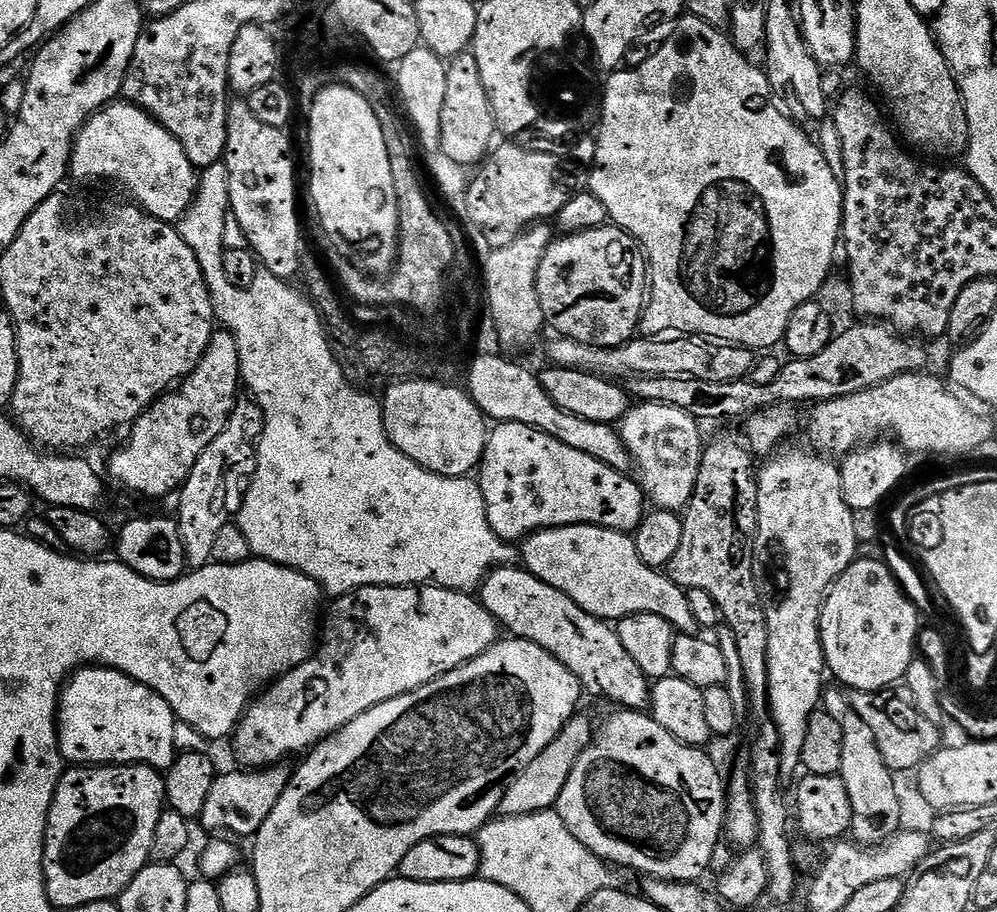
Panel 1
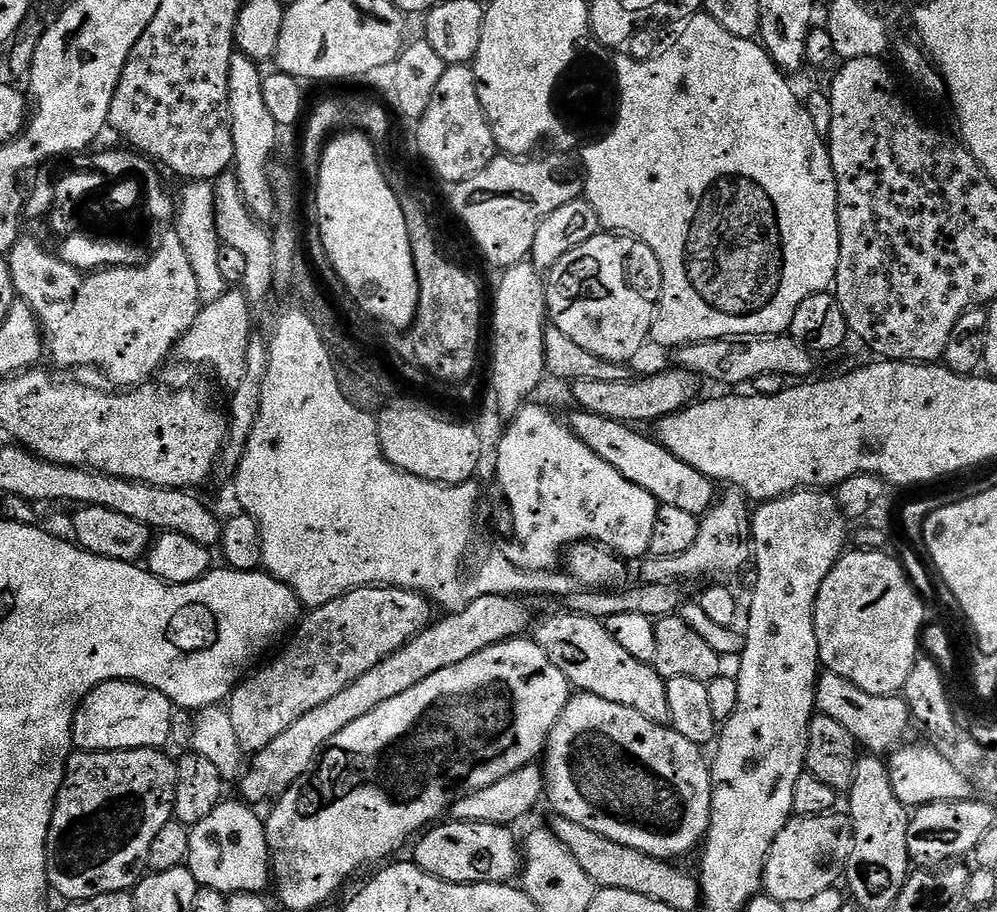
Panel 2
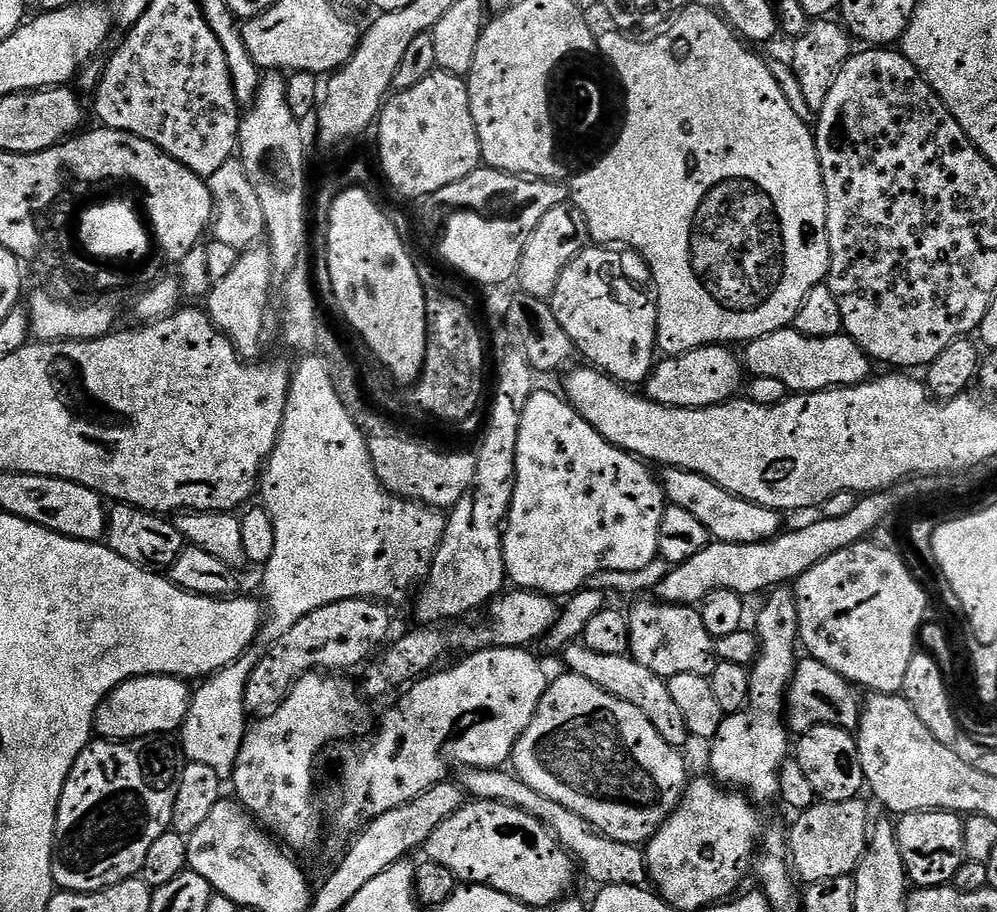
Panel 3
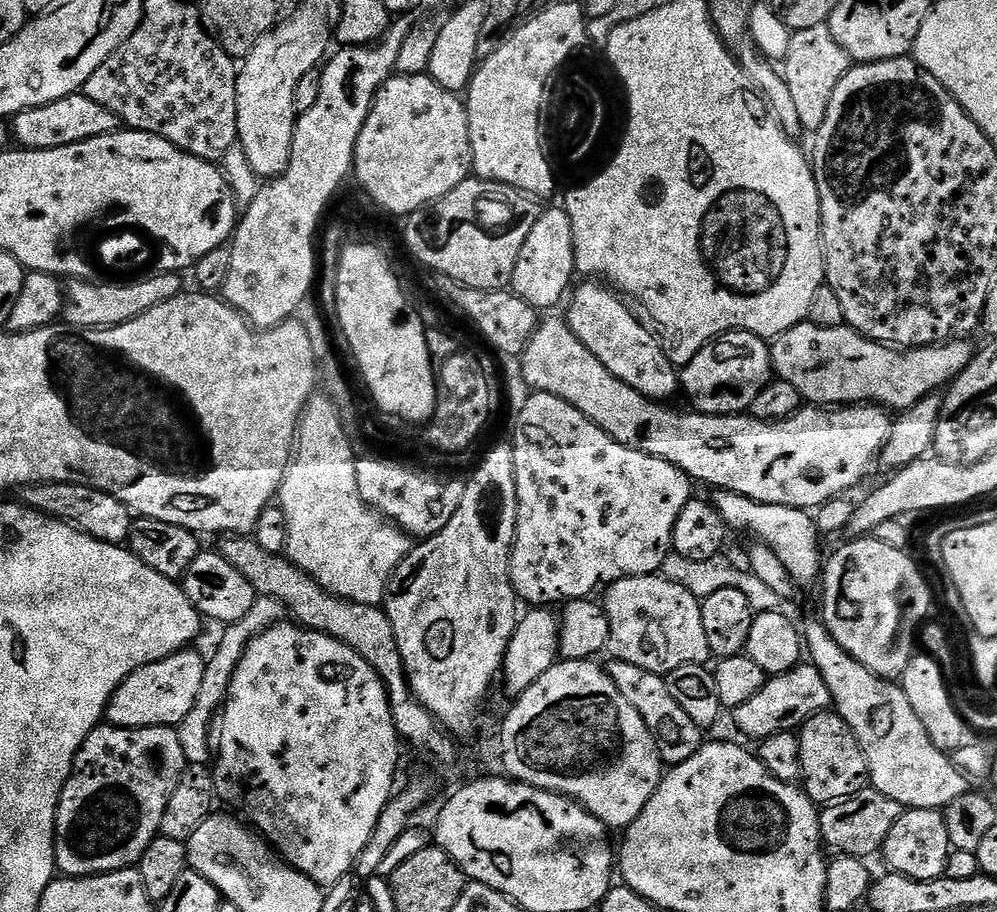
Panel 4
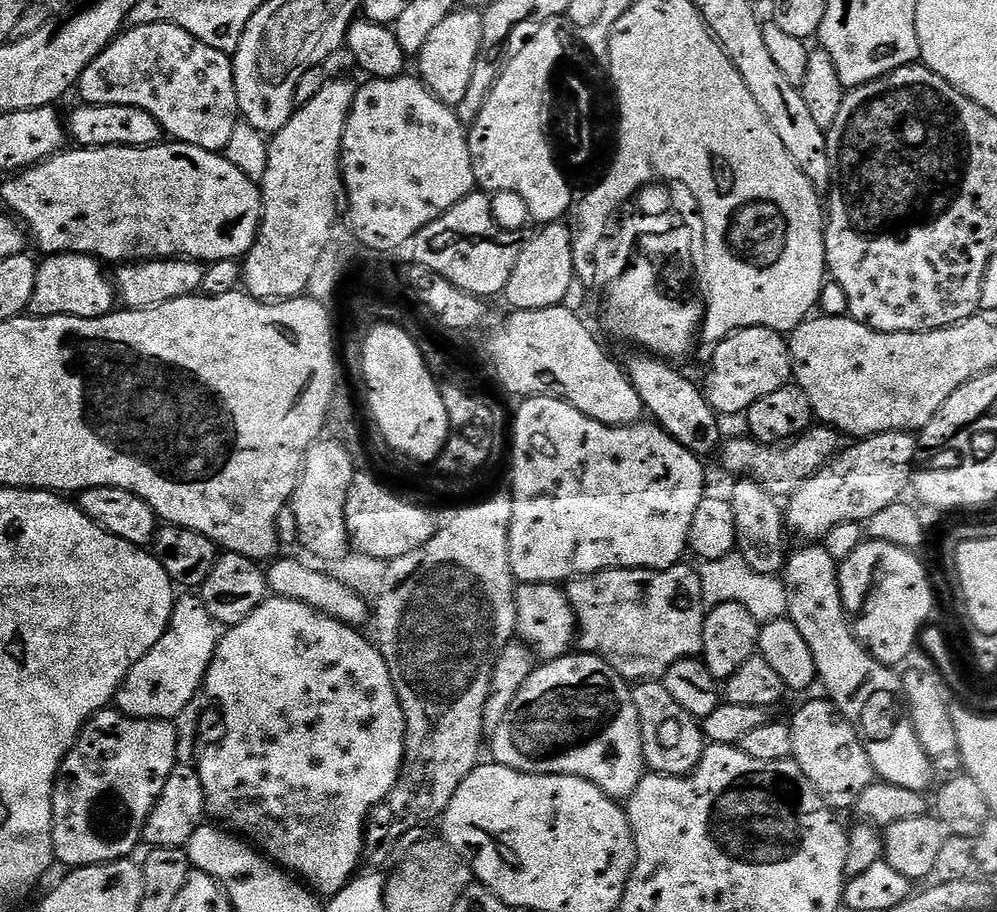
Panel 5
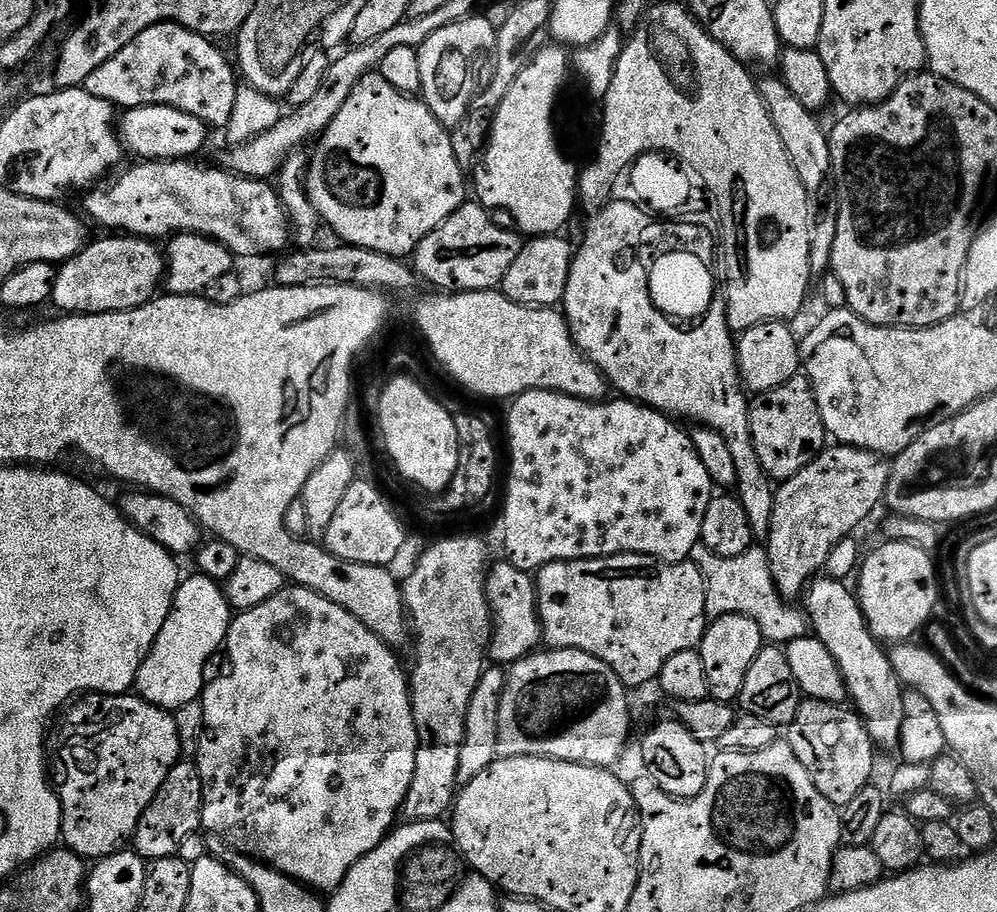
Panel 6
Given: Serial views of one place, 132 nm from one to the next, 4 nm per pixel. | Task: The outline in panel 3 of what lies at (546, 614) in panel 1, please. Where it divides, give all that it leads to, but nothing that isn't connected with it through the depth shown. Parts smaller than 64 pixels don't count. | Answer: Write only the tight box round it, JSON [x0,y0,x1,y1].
[562,642,689,749]

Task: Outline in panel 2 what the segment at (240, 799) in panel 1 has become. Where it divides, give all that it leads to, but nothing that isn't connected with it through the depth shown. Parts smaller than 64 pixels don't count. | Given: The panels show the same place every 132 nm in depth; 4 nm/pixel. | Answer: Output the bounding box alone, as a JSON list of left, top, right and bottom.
[239,596,532,806]

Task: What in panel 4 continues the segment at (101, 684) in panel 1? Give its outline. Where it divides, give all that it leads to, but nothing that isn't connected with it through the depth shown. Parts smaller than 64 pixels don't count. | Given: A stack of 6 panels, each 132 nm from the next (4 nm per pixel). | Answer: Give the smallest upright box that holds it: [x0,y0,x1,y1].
[107,650,205,728]

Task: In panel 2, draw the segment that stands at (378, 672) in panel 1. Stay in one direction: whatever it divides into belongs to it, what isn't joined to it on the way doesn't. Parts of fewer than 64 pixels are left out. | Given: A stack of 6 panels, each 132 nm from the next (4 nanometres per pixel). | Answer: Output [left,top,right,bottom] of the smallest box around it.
[226,586,432,753]

